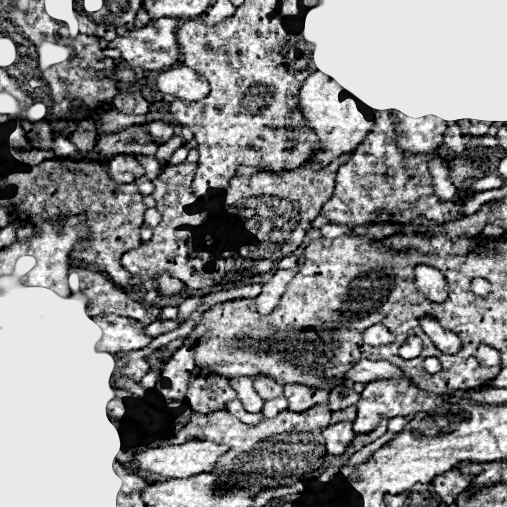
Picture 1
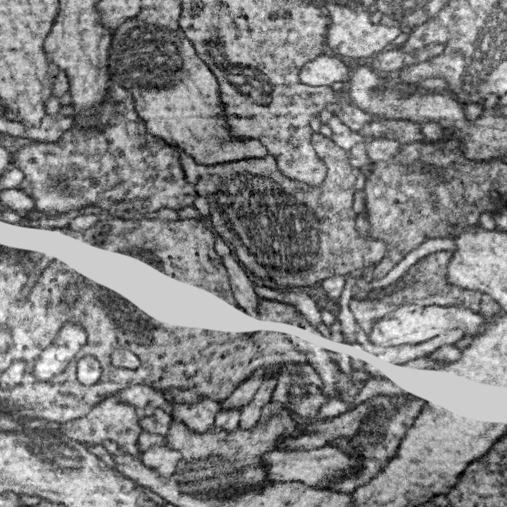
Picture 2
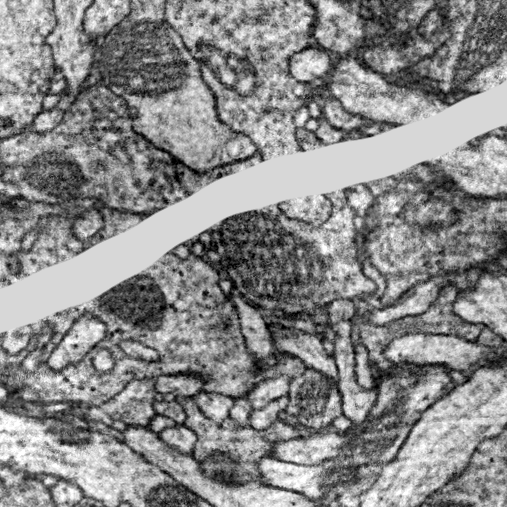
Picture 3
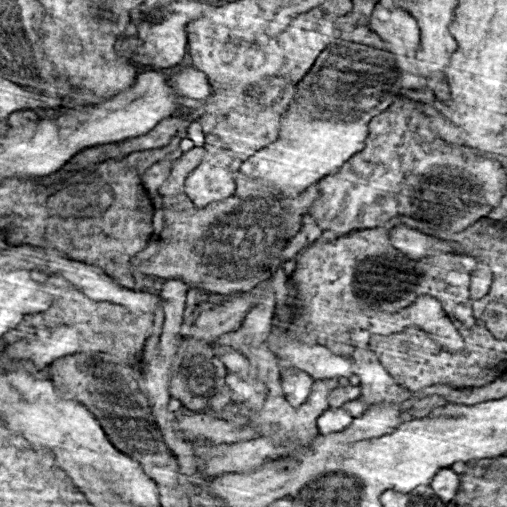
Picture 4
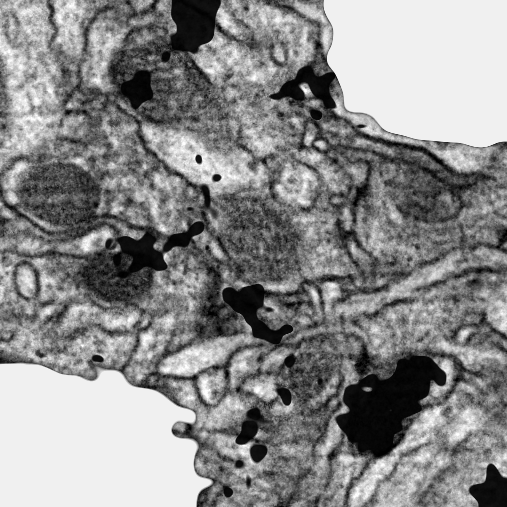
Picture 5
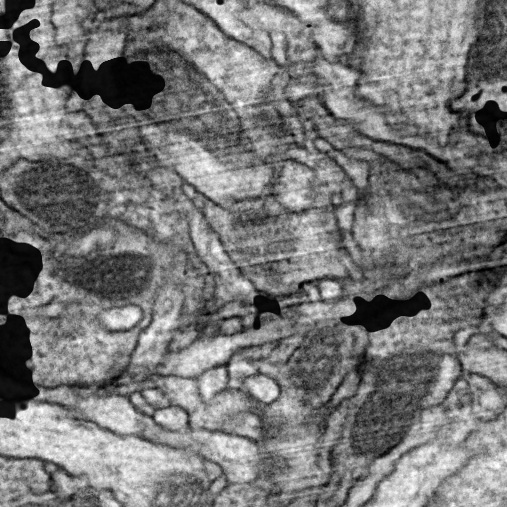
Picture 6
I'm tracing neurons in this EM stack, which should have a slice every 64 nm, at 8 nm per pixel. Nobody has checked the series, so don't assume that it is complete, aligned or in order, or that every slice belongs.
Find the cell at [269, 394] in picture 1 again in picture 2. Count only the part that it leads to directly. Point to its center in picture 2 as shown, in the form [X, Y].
[244, 394]

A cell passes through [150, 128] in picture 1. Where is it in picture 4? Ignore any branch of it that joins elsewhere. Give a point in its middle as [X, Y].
[163, 134]

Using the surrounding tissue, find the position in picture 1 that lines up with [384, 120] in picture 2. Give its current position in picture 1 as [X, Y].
[128, 136]

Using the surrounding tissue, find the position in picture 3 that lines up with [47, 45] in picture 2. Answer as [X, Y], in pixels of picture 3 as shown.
[39, 53]

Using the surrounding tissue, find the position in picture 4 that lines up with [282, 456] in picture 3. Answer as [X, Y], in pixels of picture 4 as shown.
[233, 437]

